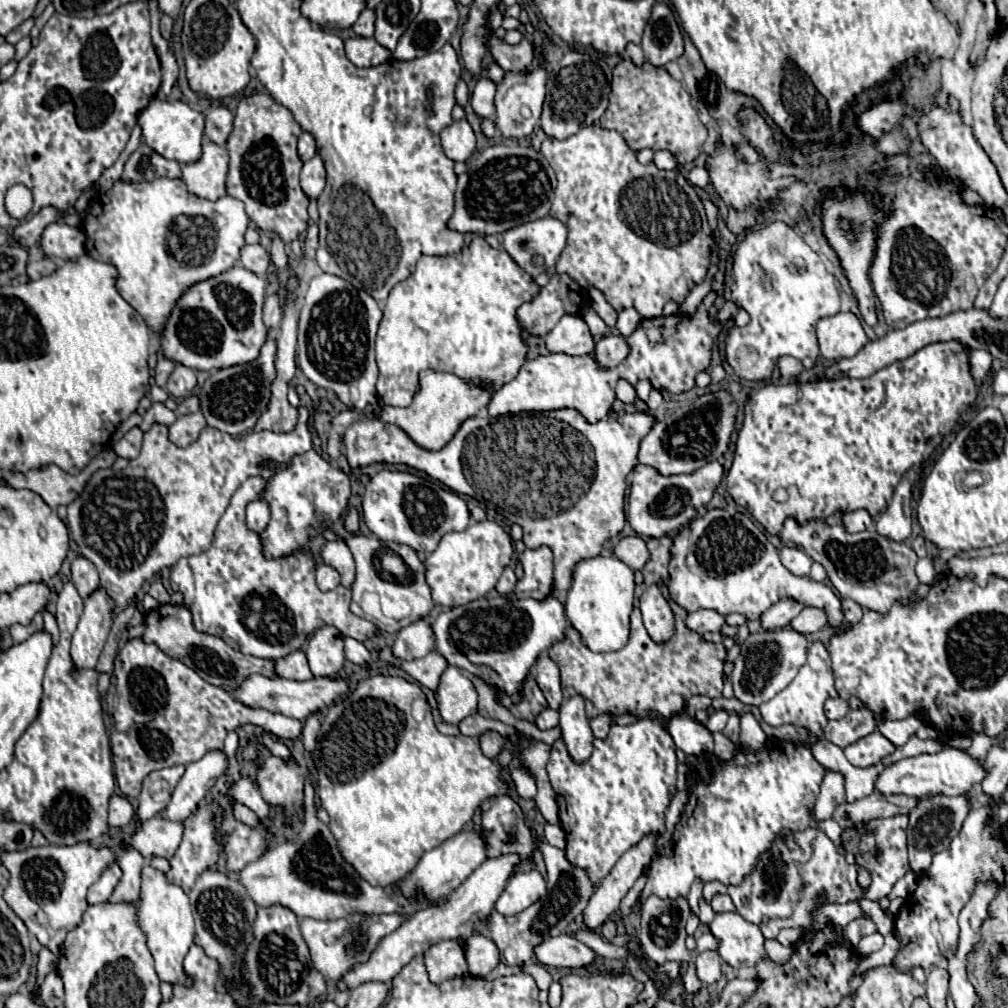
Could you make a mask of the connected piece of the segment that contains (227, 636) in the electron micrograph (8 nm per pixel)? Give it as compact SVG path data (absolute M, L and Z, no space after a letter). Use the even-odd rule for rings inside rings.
M260 476L248 478L232 496L228 510L220 518L210 548L198 556L180 558L170 570L172 590L184 594L184 606L190 608L196 630L214 634L230 648L264 660L276 660L300 650L302 636L306 642L308 636L322 626L336 626L342 636L350 636L360 642L376 636L378 628L372 622L350 612L350 588L338 586L328 592L318 590L312 574L314 560L308 550L292 554L292 558L278 560L266 560L262 556L260 536L246 528L244 516L246 504L256 500L260 486L264 486ZM254 596L264 600L262 612L252 612L250 602ZM268 606L276 606L278 620L266 624L262 614Z

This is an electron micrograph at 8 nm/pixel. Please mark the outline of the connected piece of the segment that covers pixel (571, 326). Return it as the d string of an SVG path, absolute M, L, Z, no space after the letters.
M566 314L546 336L548 352L586 356L594 350L592 334L580 316Z

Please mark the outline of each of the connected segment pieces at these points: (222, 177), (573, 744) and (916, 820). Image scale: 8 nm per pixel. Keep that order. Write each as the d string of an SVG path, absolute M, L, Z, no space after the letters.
M204 140L202 158L194 164L182 166L182 180L188 190L198 198L218 200L226 196L228 178L228 152L224 146Z
M572 696L560 706L560 738L576 764L582 764L592 754L594 734L590 730L590 722L584 714L584 698Z
M966 794L962 796L922 796L914 810L910 810L910 824L908 824L908 864L910 870L916 874L922 874L928 868L928 862L932 862L932 854L946 850L950 840L960 832L962 822L966 820L972 804Z

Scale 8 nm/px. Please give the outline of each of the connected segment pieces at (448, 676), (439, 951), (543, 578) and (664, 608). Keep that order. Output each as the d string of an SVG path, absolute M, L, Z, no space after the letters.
M448 666L442 672L434 698L438 702L442 722L446 724L460 724L466 716L478 712L478 694L474 684L456 666Z
M454 940L438 942L436 946L428 948L424 952L424 966L430 976L430 982L434 982L434 984L468 974L464 948L462 948L462 944L458 944Z
M540 546L536 550L524 550L518 558L524 566L524 578L514 588L516 598L548 598L552 592L552 550Z
M656 584L648 586L646 592L640 596L640 610L642 610L644 626L656 642L664 642L674 634L672 610Z

